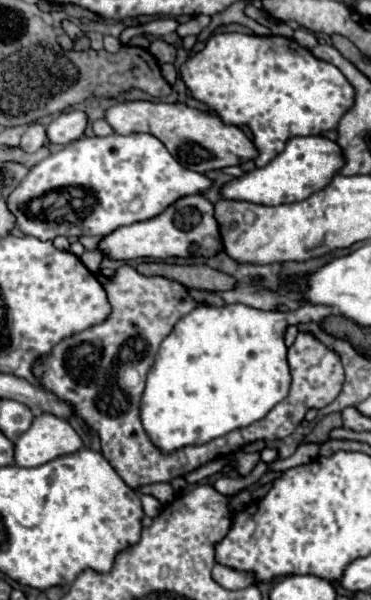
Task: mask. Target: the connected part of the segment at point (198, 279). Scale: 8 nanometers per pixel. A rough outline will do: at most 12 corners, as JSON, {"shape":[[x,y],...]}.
{"shape":[[141,262],[143,276],[163,276],[185,288],[229,290],[233,278],[205,264]]}

